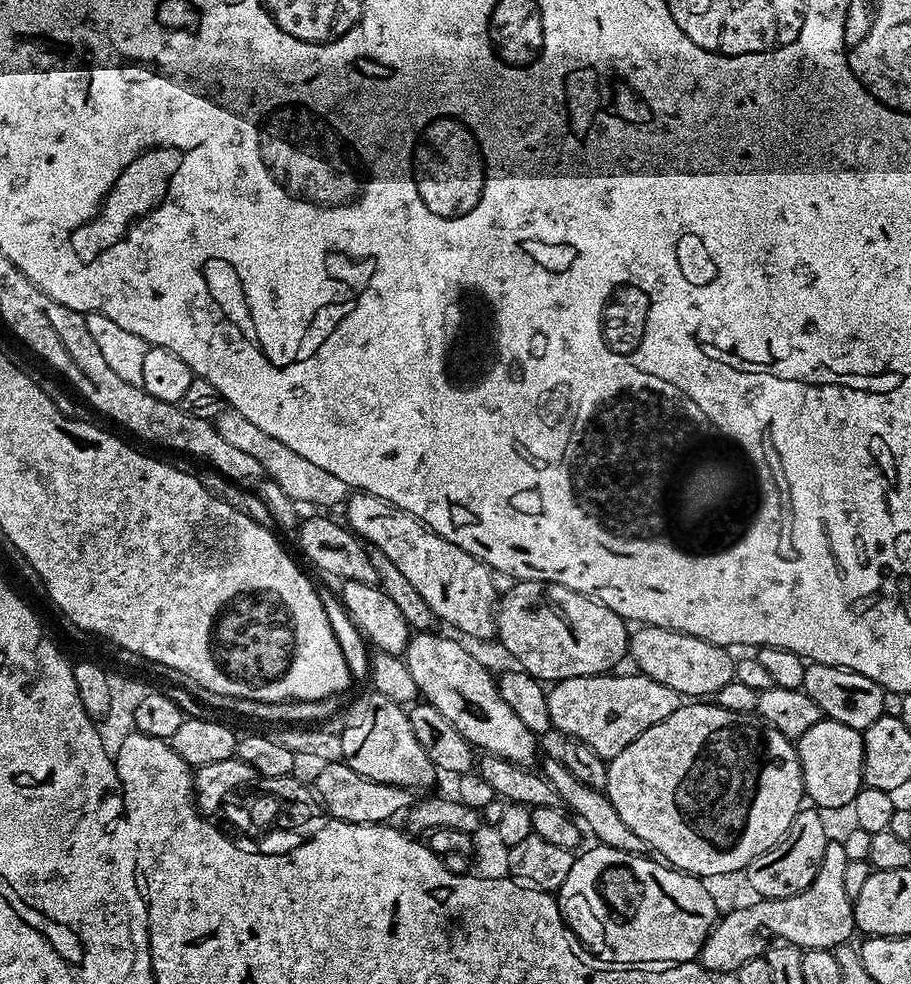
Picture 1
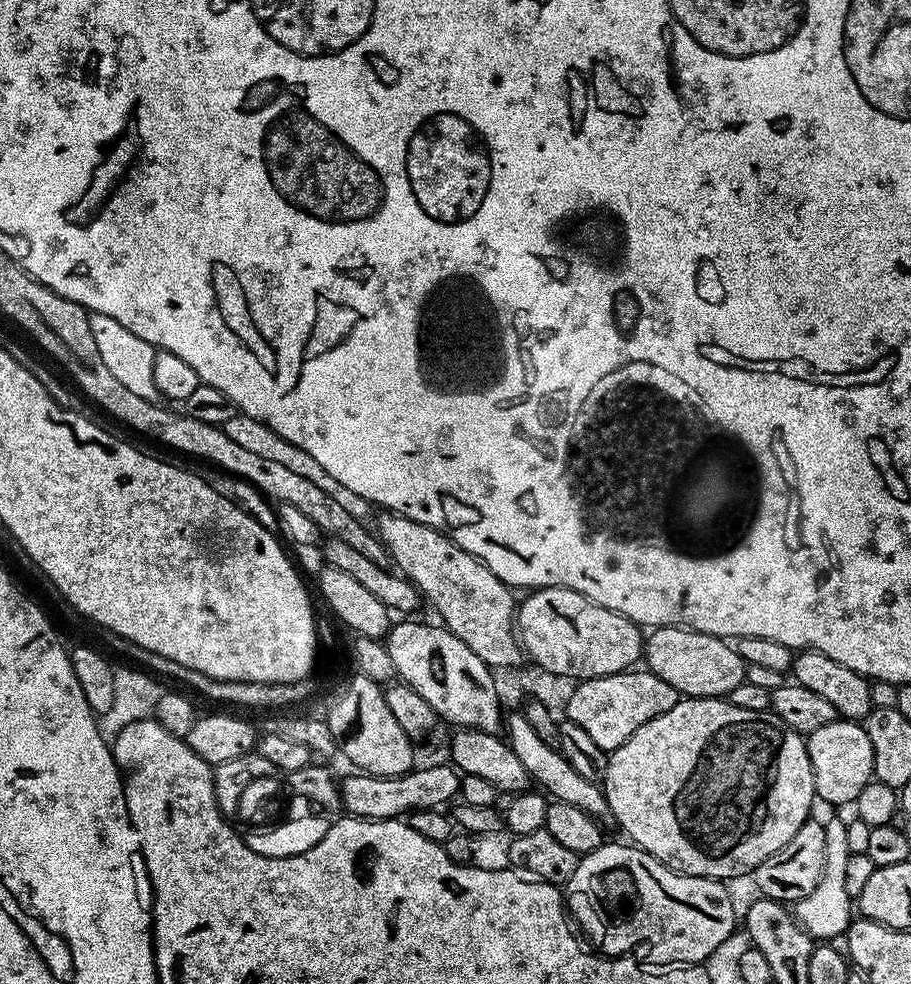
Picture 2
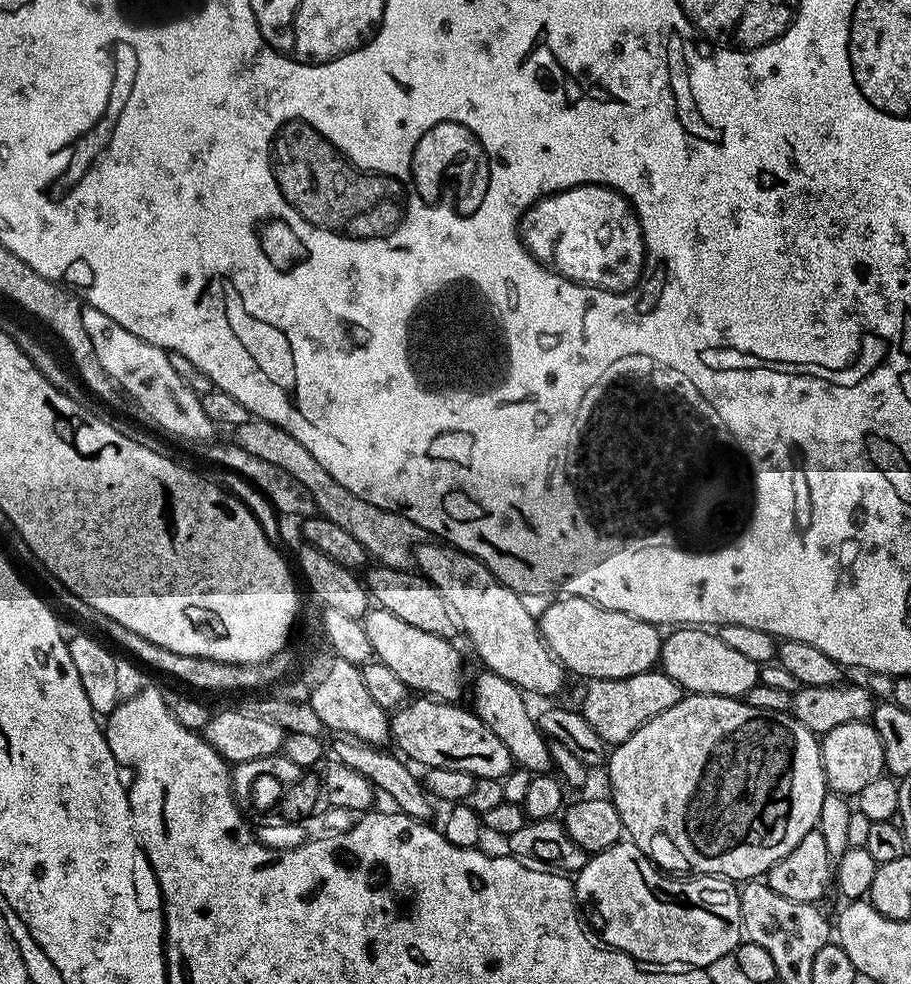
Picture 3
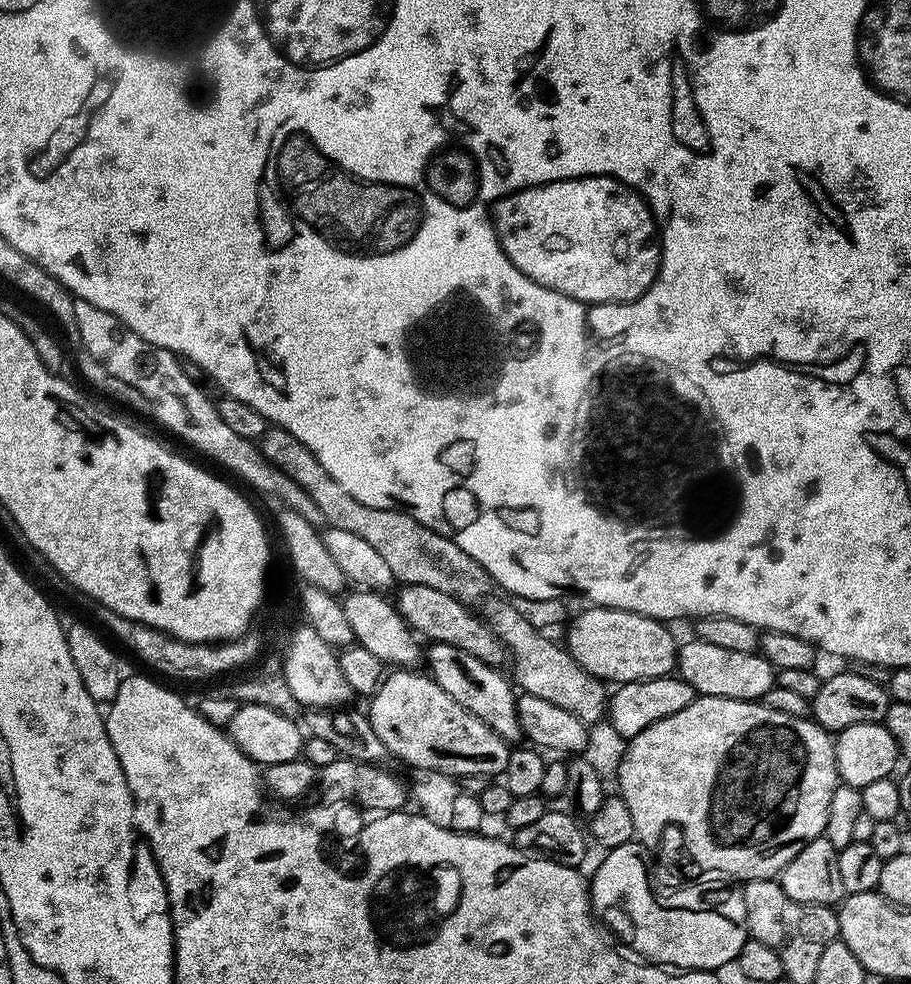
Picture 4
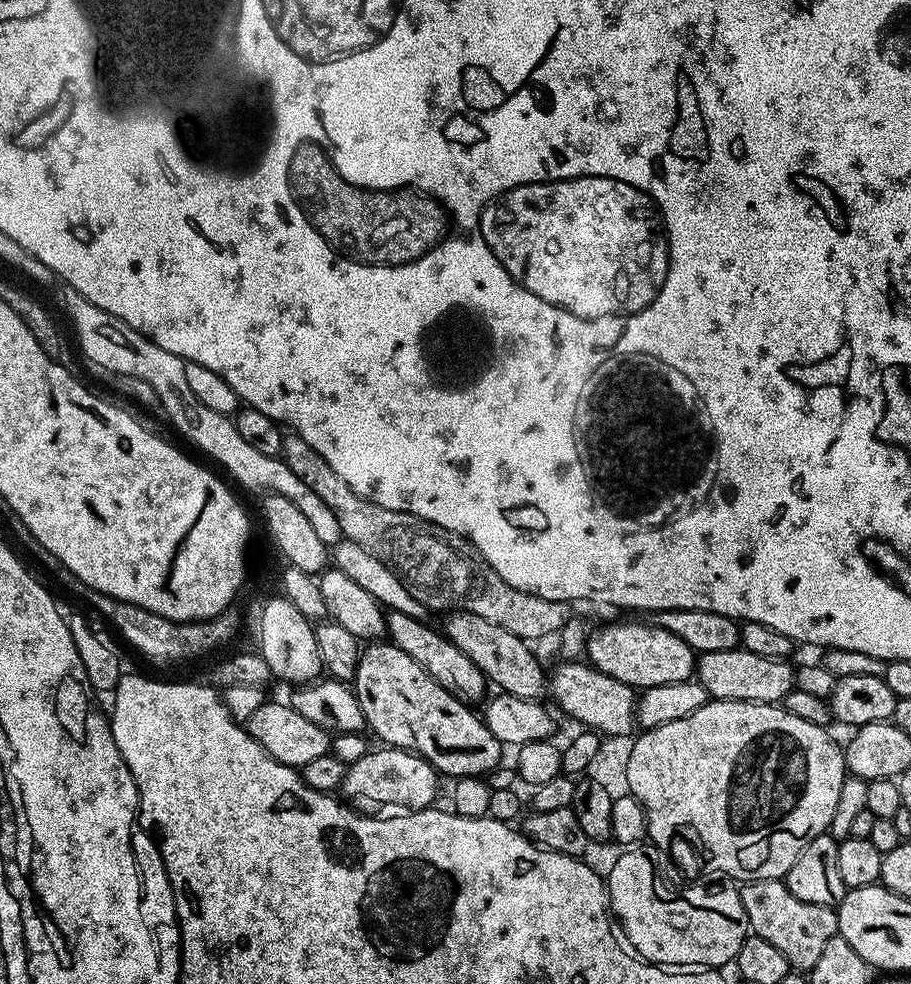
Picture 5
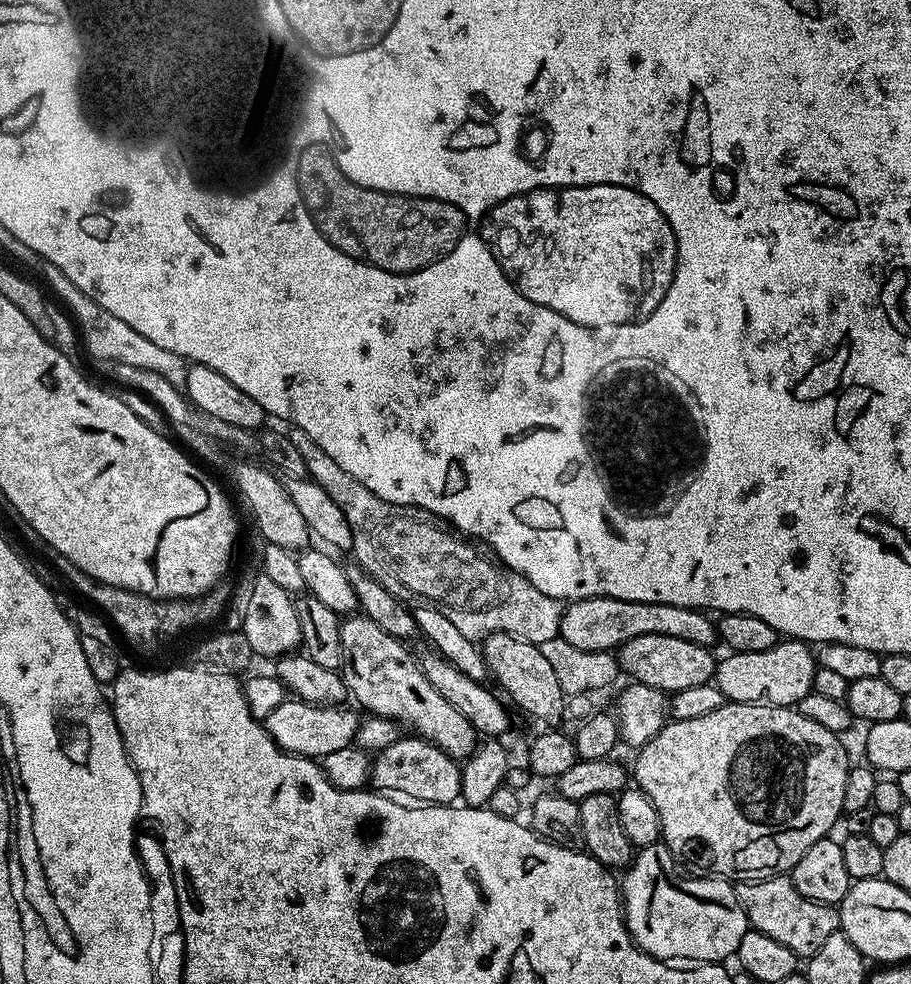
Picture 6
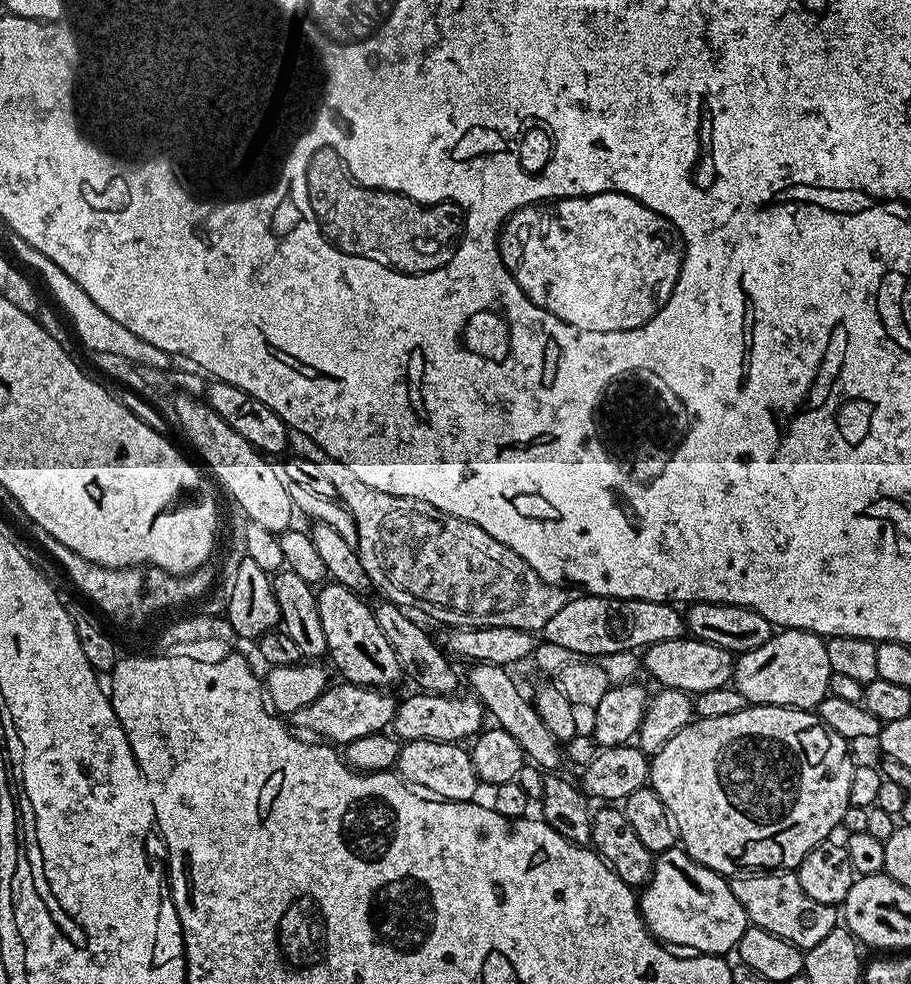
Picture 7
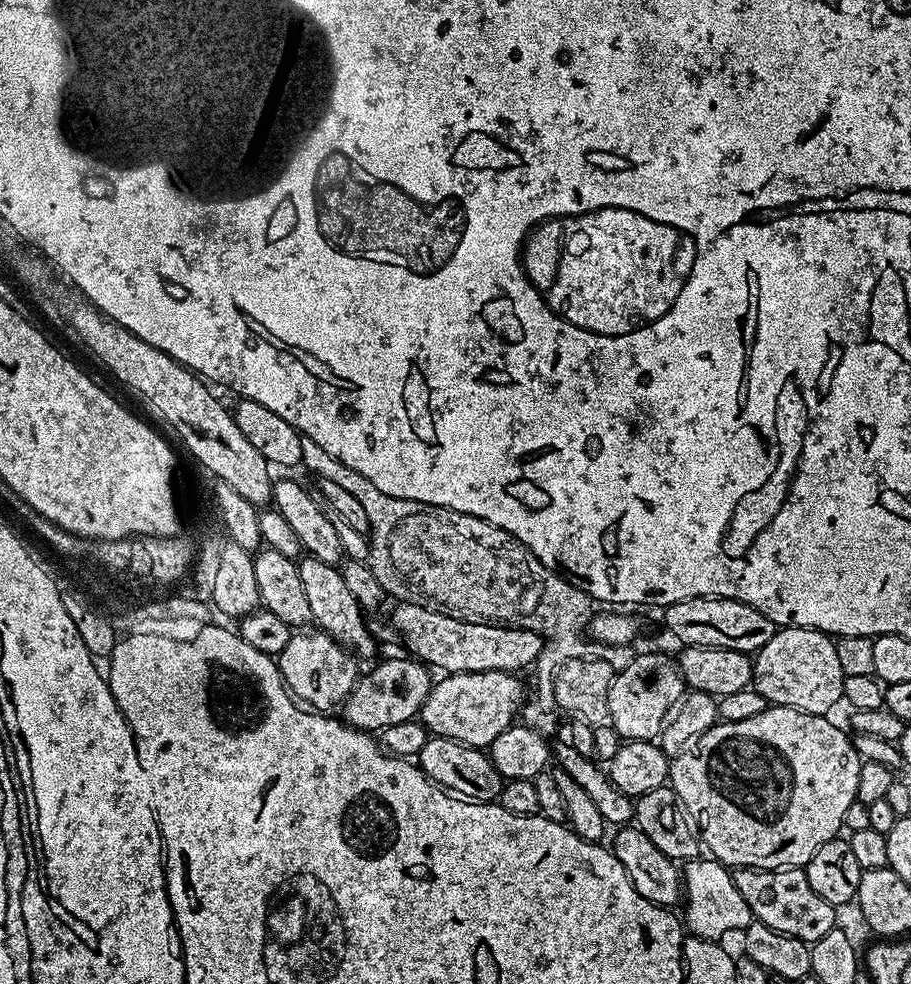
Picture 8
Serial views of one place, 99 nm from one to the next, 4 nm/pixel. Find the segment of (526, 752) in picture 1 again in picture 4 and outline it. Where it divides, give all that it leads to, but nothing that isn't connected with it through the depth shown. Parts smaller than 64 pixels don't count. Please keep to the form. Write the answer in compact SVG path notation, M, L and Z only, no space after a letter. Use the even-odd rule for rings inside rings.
M376 590L352 591L356 592L349 591L343 597L342 603L346 610L346 618L350 622L353 641L361 644L366 650L370 650L370 654L374 654L374 658L378 658L385 665L395 666L400 670L415 669L419 665L416 663L419 660L421 663L422 660L422 644L400 616L395 603L389 597L388 600L384 597L387 595Z

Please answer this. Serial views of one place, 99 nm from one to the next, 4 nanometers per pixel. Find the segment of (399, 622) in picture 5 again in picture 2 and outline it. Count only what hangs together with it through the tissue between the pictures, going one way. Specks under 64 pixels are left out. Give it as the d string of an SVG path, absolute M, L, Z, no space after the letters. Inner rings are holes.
M512 710L508 713L506 739L508 745L514 750L518 762L522 766L526 766L529 781L543 789L552 800L570 802L570 806L578 806L578 810L586 810L586 814L590 814L599 824L615 825L616 819L606 802L603 787L595 780L582 778L582 774L578 774L578 770L574 770L574 766L570 766L570 762L564 757L564 753L560 751L559 747L546 746L546 742L542 742L542 738L538 738L538 733L531 728L530 722L526 722L523 711Z

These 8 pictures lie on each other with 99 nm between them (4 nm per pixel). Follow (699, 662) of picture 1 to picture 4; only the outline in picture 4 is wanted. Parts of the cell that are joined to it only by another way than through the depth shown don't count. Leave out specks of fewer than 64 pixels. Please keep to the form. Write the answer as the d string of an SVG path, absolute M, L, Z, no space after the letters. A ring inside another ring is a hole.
M699 638L691 639L679 645L675 671L699 695L760 702L776 684L776 669L766 662L759 651L738 654L738 650L725 650Z

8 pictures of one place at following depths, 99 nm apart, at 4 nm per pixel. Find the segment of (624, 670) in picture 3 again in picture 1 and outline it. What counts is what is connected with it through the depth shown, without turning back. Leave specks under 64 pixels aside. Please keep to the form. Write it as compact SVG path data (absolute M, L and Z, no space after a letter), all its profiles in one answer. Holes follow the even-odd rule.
M521 580L511 585L513 588L508 593L501 595L498 600L498 611L496 614L496 636L506 646L510 654L516 659L517 665L523 671L529 672L541 682L555 682L566 678L578 678L579 676L602 676L611 673L620 664L620 659L628 656L628 638L630 635L629 625L614 610L610 610L605 604L593 600L591 596L583 596L580 592L570 590L561 584L551 584L545 580Z

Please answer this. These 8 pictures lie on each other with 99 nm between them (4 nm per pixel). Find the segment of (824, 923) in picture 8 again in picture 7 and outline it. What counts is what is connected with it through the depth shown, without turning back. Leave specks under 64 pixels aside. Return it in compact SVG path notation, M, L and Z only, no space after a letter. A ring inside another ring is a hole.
M761 870L741 874L731 877L728 885L734 898L742 902L742 910L746 910L751 927L778 934L778 938L786 938L786 942L802 950L818 946L818 942L822 942L830 930L838 927L837 909L830 904L814 902L814 898L802 890L802 882L798 882L795 871Z

